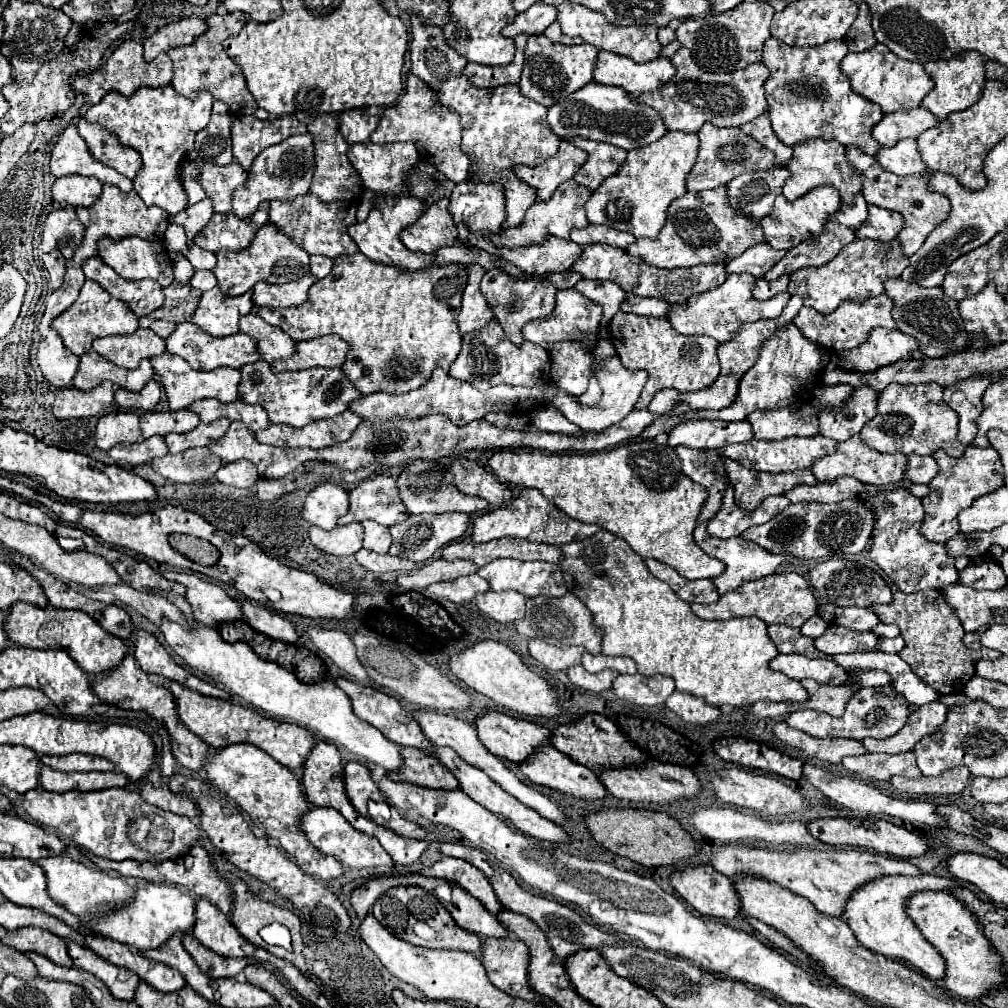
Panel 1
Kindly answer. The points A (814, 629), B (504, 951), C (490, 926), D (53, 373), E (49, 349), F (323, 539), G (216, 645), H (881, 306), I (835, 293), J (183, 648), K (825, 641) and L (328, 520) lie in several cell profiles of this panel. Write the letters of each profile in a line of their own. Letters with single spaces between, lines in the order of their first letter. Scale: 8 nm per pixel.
A
B
C
D E
F
G J
H
I
K
L

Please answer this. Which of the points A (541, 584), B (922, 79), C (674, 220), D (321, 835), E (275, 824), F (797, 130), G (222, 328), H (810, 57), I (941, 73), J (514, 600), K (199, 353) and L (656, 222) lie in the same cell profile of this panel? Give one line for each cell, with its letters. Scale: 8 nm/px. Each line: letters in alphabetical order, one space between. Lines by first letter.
A
B
C
D
E
F H
G
I
J
K
L

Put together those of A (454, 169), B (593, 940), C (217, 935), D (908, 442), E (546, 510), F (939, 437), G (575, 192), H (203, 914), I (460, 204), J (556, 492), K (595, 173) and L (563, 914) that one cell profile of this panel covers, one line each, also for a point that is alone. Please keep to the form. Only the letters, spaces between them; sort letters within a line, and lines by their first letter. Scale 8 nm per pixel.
A
B L
C H
D F
E
G
I
J
K

